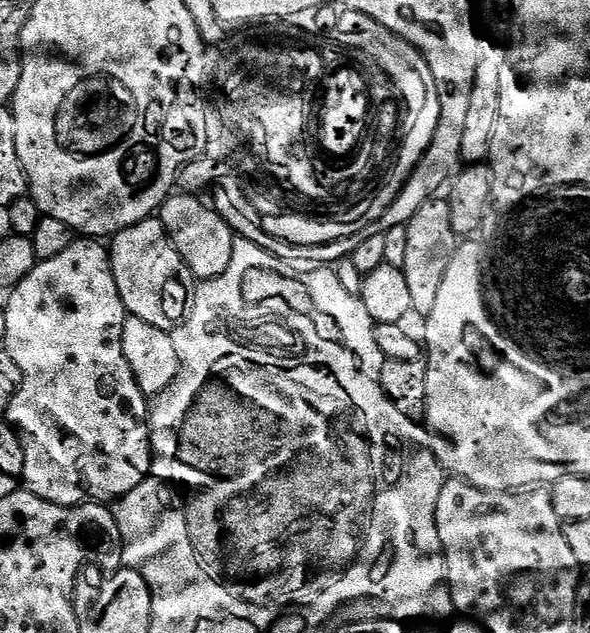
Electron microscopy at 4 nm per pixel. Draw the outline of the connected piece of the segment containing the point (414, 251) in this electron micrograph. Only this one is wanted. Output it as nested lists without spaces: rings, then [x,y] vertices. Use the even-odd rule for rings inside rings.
[[[442,196],[432,197],[431,200],[421,203],[417,215],[413,215],[413,219],[406,226],[409,243],[405,254],[405,267],[402,270],[405,284],[409,286],[409,295],[413,298],[411,308],[416,314],[420,313],[420,318],[425,319],[437,303],[437,294],[445,280],[445,271],[449,271],[449,263],[453,263],[457,248],[457,238],[449,216],[449,203]]]

